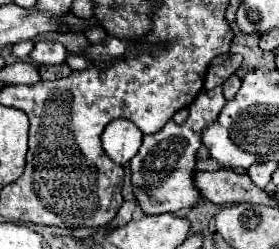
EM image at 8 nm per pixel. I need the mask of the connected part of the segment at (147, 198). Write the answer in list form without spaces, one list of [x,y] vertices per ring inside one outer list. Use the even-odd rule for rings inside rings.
[[[215,87],[211,91],[201,93],[191,103],[189,119],[183,125],[169,121],[161,131],[143,137],[143,145],[131,159],[131,181],[135,187],[135,199],[145,215],[161,215],[197,205],[201,193],[193,187],[193,173],[197,161],[195,153],[201,147],[201,131],[205,129],[205,125],[217,119],[223,105],[225,97],[221,93],[221,87]],[[199,119],[205,123],[199,123]]]

